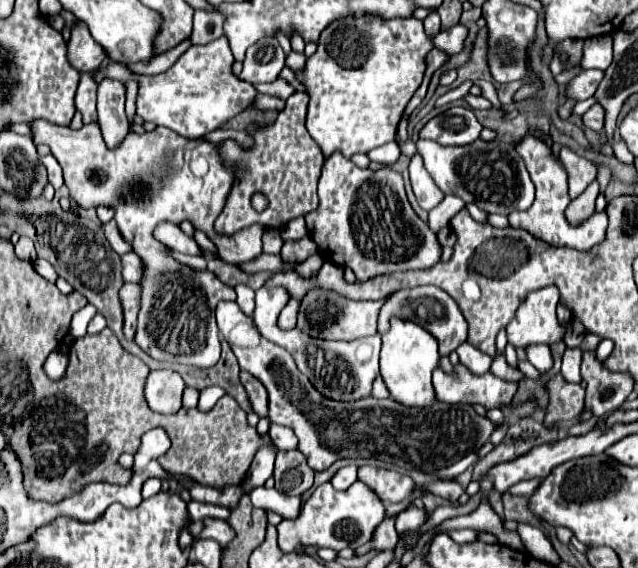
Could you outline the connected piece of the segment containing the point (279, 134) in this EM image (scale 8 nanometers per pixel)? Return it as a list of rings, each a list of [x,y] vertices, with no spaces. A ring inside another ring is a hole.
[[[303,91],[293,93],[287,99],[285,109],[281,111],[281,115],[277,115],[271,127],[249,127],[249,133],[255,137],[255,147],[249,151],[241,149],[235,141],[219,143],[221,145],[219,151],[221,151],[221,157],[225,159],[225,165],[235,167],[239,173],[239,179],[233,185],[233,191],[227,199],[223,213],[215,221],[217,233],[233,235],[253,223],[261,223],[267,229],[281,229],[293,217],[301,217],[317,207],[319,203],[317,179],[321,175],[325,157],[319,145],[311,139],[311,135],[305,129],[307,101],[309,101],[307,93]],[[253,193],[263,193],[267,197],[269,205],[263,213],[257,213],[253,209],[251,205]]]

